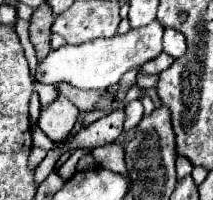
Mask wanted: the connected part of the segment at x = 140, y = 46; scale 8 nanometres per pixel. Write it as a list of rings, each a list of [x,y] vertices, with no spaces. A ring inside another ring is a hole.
[[[154,20],[148,26],[130,30],[124,36],[116,34],[112,38],[96,38],[96,40],[88,40],[78,46],[66,44],[62,48],[50,50],[48,56],[38,62],[34,80],[42,82],[42,84],[52,84],[52,86],[70,84],[80,90],[104,90],[104,88],[120,82],[120,78],[124,76],[126,70],[140,68],[148,60],[156,58],[162,52],[162,32],[164,32],[162,24],[158,20]]]

